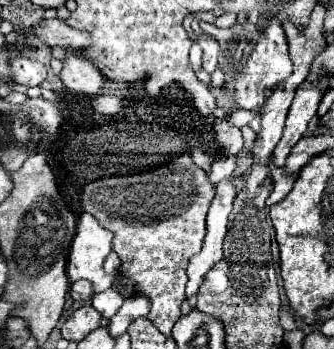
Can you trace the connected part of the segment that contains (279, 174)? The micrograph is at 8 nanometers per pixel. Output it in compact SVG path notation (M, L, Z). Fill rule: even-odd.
M271 166L271 180L273 180L273 194L267 198L267 206L271 206L271 204L275 204L275 202L279 202L279 200L283 200L285 196L287 196L287 192L293 188L293 182L295 182L295 178L299 176L299 172L287 172L285 168L275 168L275 166Z

